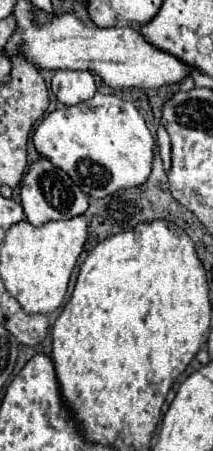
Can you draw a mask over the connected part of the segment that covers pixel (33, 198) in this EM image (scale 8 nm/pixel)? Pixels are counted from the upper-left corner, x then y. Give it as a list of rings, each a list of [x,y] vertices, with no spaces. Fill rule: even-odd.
[[[38,159],[34,165],[30,165],[22,181],[20,199],[28,223],[32,223],[34,227],[42,227],[48,221],[56,221],[56,219],[72,219],[76,215],[86,213],[88,209],[88,197],[80,193],[80,189],[72,183],[72,179],[62,169],[54,167],[48,159]]]

